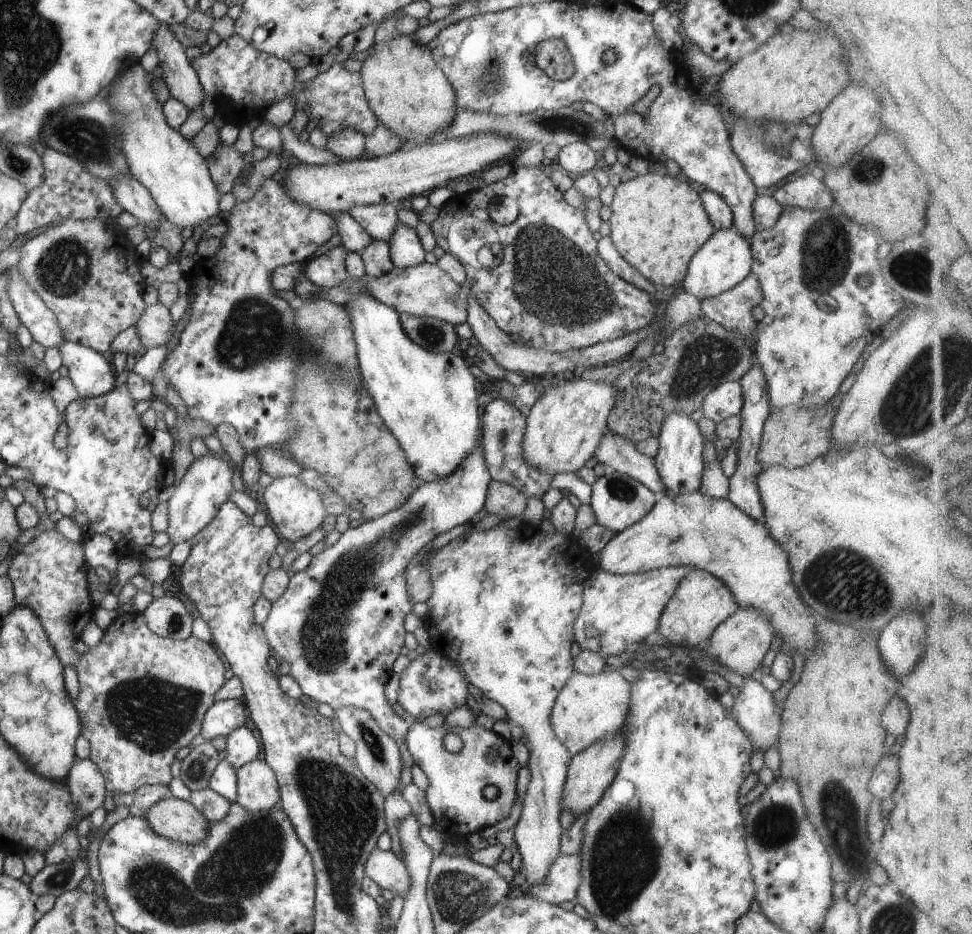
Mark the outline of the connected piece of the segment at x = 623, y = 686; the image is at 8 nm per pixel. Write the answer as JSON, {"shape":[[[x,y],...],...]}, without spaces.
{"shape":[[[614,668],[611,672],[600,672],[594,676],[574,672],[566,685],[560,690],[550,722],[556,737],[566,746],[570,756],[580,754],[594,742],[608,738],[624,727],[628,714],[628,692],[630,683],[625,680],[622,670]]]}

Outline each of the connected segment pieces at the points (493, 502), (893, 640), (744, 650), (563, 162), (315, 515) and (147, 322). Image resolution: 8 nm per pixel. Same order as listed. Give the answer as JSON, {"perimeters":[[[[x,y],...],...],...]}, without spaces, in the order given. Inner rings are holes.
{"perimeters":[[[[492,481],[488,488],[486,496],[486,504],[484,509],[488,513],[500,516],[500,519],[507,520],[513,517],[519,517],[527,508],[527,500],[510,486],[504,482]]],[[[904,610],[902,616],[894,618],[884,628],[878,646],[884,664],[888,666],[892,676],[902,678],[908,672],[912,672],[912,668],[924,654],[926,648],[926,642],[922,642],[924,638],[926,638],[926,624],[912,610]]],[[[739,609],[717,626],[717,630],[709,636],[710,643],[703,646],[706,654],[714,658],[718,664],[726,666],[728,670],[736,672],[743,677],[750,677],[754,670],[760,669],[762,660],[772,646],[774,638],[772,625],[758,609]]],[[[586,142],[568,144],[560,149],[557,168],[575,177],[593,169],[600,161],[599,153],[592,150]]],[[[296,476],[276,477],[274,482],[264,490],[262,498],[266,503],[268,515],[278,529],[278,534],[291,543],[296,543],[300,538],[312,534],[318,526],[323,526],[322,524],[328,516],[320,494],[316,490],[304,486],[300,482],[300,478]]],[[[160,303],[147,306],[135,326],[140,334],[141,347],[147,349],[166,344],[172,338],[170,328],[173,327],[173,321],[170,310]]]]}

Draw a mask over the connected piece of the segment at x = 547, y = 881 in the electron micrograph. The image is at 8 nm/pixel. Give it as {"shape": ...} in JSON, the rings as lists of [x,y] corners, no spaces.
{"shape":[[[580,854],[559,855],[542,882],[525,884],[518,891],[540,901],[559,905],[572,901],[580,886]]]}

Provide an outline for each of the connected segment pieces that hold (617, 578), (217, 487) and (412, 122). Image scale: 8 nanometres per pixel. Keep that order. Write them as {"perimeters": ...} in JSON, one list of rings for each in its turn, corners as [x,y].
{"perimeters":[[[[691,566],[658,568],[642,574],[616,575],[594,569],[584,582],[583,606],[574,624],[574,642],[581,650],[612,658],[632,650],[651,633],[658,631],[665,610],[678,582],[694,570]]],[[[210,451],[206,456],[196,458],[190,464],[188,471],[168,499],[168,528],[166,532],[170,536],[172,546],[192,539],[200,530],[203,530],[218,513],[220,506],[229,501],[233,492],[232,476],[234,465],[228,460],[218,458]]],[[[414,33],[398,34],[396,38],[375,42],[360,56],[365,59],[360,69],[360,78],[370,110],[379,122],[388,126],[388,130],[408,141],[417,136],[428,139],[428,136],[446,130],[452,124],[457,108],[456,94],[444,72],[436,65],[430,46],[418,42],[418,38],[416,40],[414,35]]]]}

